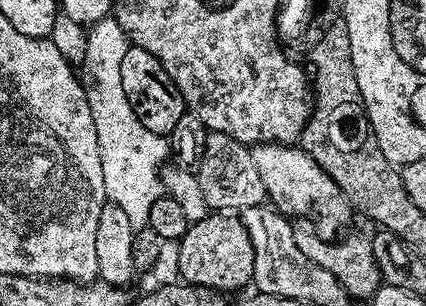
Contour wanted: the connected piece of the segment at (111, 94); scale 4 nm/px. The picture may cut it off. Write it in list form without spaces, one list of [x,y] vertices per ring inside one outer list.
[[[107,18],[89,25],[84,64],[91,68],[91,72],[86,97],[92,110],[92,122],[96,122],[106,199],[109,203],[119,204],[130,215],[131,221],[146,222],[150,219],[152,202],[164,195],[160,165],[165,156],[167,159],[171,155],[171,150],[166,136],[148,130],[144,122],[136,118],[124,94],[124,86],[120,82],[120,62],[124,62],[127,47],[126,35],[117,20]]]

